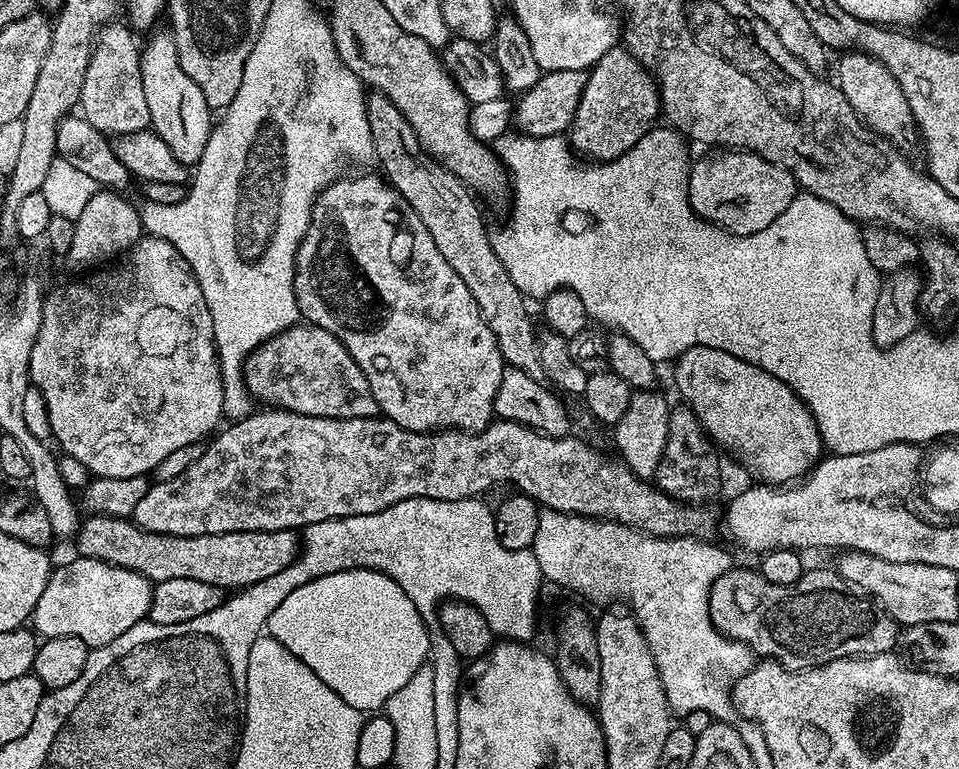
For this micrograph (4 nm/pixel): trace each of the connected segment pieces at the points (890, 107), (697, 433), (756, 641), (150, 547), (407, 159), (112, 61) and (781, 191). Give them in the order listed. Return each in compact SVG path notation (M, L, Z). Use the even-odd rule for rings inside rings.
M845 52L839 57L840 80L838 86L842 94L846 94L846 102L854 106L858 118L875 135L883 136L885 140L901 142L914 136L916 123L910 110L910 102L906 102L906 94L902 94L902 86L886 70L882 62L878 62L873 56L867 56L864 52Z
M673 407L668 414L666 446L662 450L661 462L654 477L654 484L664 495L679 500L681 504L704 506L709 503L707 500L720 488L720 460L716 457L717 449L714 447L713 441L709 439L704 427L700 425L700 419L692 413L691 408L679 407Z
M733 566L729 572L722 574L722 578L718 578L718 582L714 582L714 586L710 590L710 618L712 625L723 634L729 636L732 640L740 640L743 644L749 644L757 657L767 658L769 660L777 660L784 668L813 668L814 666L822 666L826 662L834 662L838 658L850 658L851 656L877 656L883 652L892 652L898 644L898 625L883 608L879 607L875 600L867 595L861 594L852 585L847 584L840 576L839 571L828 568L816 568L805 571L802 578L798 578L798 582L794 582L790 586L774 586L770 582L766 582L766 578L762 578L759 571L748 568L740 568Z
M92 514L87 519L74 537L74 545L81 557L134 570L156 584L167 582L169 578L194 578L197 582L210 582L210 586L225 590L243 590L266 578L274 578L274 574L282 574L286 566L296 563L296 557L302 551L301 533L290 528L167 536L142 530L128 518Z
M373 91L365 99L364 105L366 106L366 122L370 122L372 150L378 164L380 160L381 166L384 167L383 175L388 183L395 188L396 193L402 198L406 198L406 202L410 202L414 214L418 214L418 218L422 218L422 226L426 226L426 230L430 230L430 238L434 238L434 246L438 246L442 258L446 258L446 262L450 262L454 274L458 274L458 278L462 278L462 282L466 282L466 290L470 290L470 294L474 294L474 302L478 302L478 310L482 310L482 318L486 322L486 326L490 326L490 330L498 342L498 350L502 354L505 365L508 368L517 368L530 374L530 378L543 381L544 371L538 354L538 334L532 326L532 316L528 313L529 301L524 293L518 290L518 286L514 286L506 266L502 266L498 254L492 249L492 237L489 229L484 229L484 216L480 213L479 206L476 205L477 197L453 172L446 171L437 160L428 155L428 151L418 142L410 122L406 122L402 110L398 110L398 106L394 106L394 102L390 102L390 98Z
M109 22L96 33L82 81L79 111L85 120L109 138L143 132L150 125L146 90L142 90L141 45L136 45L133 29L127 23Z
M712 150L709 156L704 156L700 161L693 163L688 170L688 201L690 206L707 220L709 224L724 228L736 236L749 236L758 234L758 230L766 230L794 202L798 194L798 185L792 173L787 172L782 166L774 162L766 162L757 152L742 152L739 150Z

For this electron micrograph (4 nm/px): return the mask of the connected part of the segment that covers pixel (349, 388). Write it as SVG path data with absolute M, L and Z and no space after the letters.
M297 322L291 328L282 330L264 344L259 344L248 356L244 364L244 385L253 401L271 406L276 410L297 412L300 416L317 416L318 418L370 418L380 412L374 394L370 394L370 382L362 374L362 366L350 358L350 350L330 334L307 322Z

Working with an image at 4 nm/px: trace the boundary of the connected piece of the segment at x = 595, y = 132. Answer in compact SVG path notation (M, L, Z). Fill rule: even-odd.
M617 46L602 54L602 58L588 72L588 81L581 90L581 100L570 127L570 143L581 157L588 156L584 158L589 161L616 160L634 147L661 116L656 77L643 68L627 48Z

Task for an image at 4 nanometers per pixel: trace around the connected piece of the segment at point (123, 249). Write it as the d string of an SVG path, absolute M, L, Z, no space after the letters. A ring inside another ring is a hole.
M98 190L94 198L86 202L86 210L82 210L82 214L78 214L75 220L74 242L70 242L67 263L100 266L127 253L128 249L133 248L136 241L141 239L140 208L132 205L124 196L127 195L116 190Z

